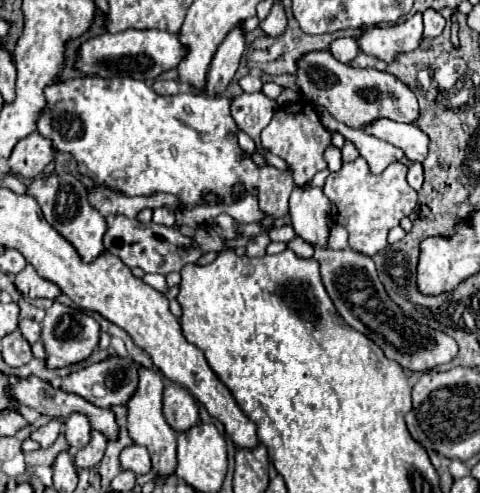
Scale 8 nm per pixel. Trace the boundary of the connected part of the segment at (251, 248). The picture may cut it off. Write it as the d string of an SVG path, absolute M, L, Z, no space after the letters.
M258 235L250 245L248 245L248 257L262 257L266 253L266 245L270 243L270 239L266 235Z

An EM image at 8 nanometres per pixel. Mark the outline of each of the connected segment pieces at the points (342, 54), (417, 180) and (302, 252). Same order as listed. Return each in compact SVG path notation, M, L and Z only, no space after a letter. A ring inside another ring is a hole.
M350 37L334 39L334 41L328 45L328 51L332 51L332 55L334 55L340 63L350 63L350 61L360 53L356 39L350 39Z
M412 163L410 167L408 167L408 175L406 175L406 179L408 179L408 185L412 187L412 189L420 189L422 187L422 165L420 163Z
M294 237L292 241L288 241L286 243L298 257L312 257L312 253L314 253L314 249L304 241L304 239L300 239L300 237Z

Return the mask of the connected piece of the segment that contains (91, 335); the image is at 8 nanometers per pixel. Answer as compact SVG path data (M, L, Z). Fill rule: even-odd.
M54 303L50 309L46 309L46 317L42 321L42 337L40 337L46 349L46 367L56 369L86 361L92 355L92 351L98 347L98 337L100 337L100 325L90 315L86 315L80 309Z

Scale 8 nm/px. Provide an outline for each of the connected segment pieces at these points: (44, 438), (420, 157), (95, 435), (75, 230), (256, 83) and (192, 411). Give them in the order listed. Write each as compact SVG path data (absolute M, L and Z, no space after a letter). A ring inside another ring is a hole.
M52 419L48 425L44 425L44 427L36 429L36 431L30 435L30 439L38 441L38 443L40 443L40 447L50 447L50 445L56 441L58 433L60 433L60 421Z
M378 119L370 123L364 131L400 147L410 161L424 161L428 157L428 135L420 131L416 125Z
M92 431L90 443L76 453L76 459L74 459L76 469L98 465L104 457L104 451L106 451L106 437L100 431Z
M50 175L50 177L36 177L30 185L28 185L28 195L32 195L46 221L64 237L68 239L74 249L78 251L78 255L82 257L82 261L90 263L96 257L100 257L104 253L104 231L106 231L106 219L88 203L88 195L86 195L86 187L74 177L74 175Z
M246 75L246 77L242 77L238 83L240 83L240 87L242 87L246 93L260 92L260 89L262 89L262 81L260 81L258 77L254 77L254 75Z
M170 383L164 389L164 417L168 425L178 433L188 431L188 427L196 427L196 423L200 423L194 397L176 383Z

